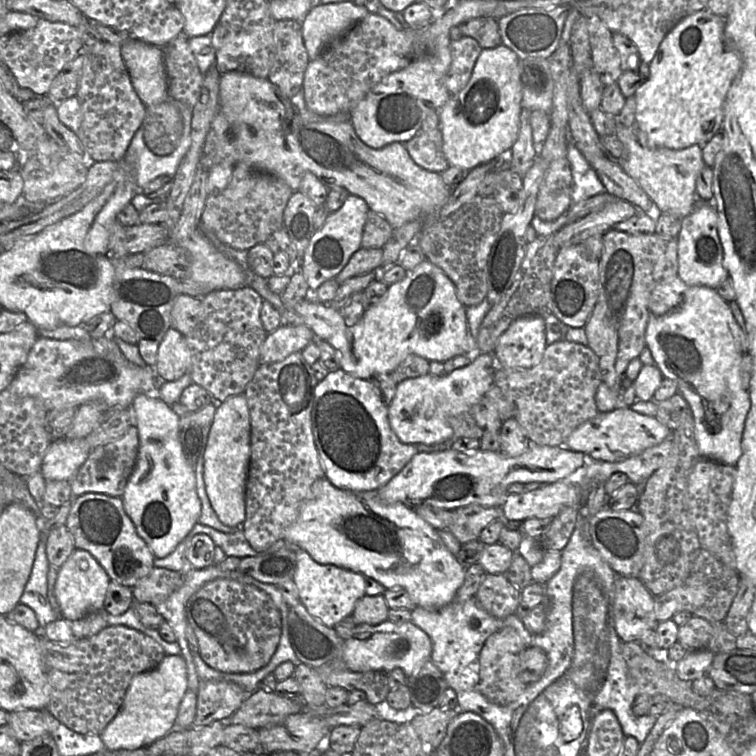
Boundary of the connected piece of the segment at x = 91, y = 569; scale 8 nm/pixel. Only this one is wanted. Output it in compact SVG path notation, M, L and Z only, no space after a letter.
M76 548L60 567L55 584L55 596L60 605L62 617L77 620L104 609L104 600L110 581L105 569L91 553Z

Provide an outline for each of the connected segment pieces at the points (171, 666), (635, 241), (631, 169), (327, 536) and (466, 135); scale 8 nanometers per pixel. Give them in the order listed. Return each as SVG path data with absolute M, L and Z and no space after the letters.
M166 655L153 670L136 674L115 717L99 735L106 751L137 750L165 737L175 728L179 705L188 690L182 655Z
M611 228L602 235L602 242L603 249L598 265L598 298L584 329L588 346L599 359L602 381L612 391L621 393L621 380L629 363L639 357L646 347L646 328L651 293L658 284L678 273L677 237L663 237L655 233L635 235Z
M618 123L615 135L627 152L626 161L621 168L639 184L651 199L654 208L680 220L689 215L696 206L696 178L705 165L701 145L678 150L651 147L635 126L625 127Z
M326 477L311 486L296 521L286 530L289 546L306 551L317 563L331 564L375 579L386 589L402 587L416 606L438 609L450 604L465 579L466 566L445 546L438 530L421 518L413 507L401 502L387 503L376 490L340 489Z
M503 44L483 49L467 85L452 94L439 110L442 151L450 166L470 171L478 165L492 161L513 146L523 109L520 59Z

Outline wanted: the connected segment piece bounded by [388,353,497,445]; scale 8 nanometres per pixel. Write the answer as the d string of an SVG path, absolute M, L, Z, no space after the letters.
M480 353L470 364L442 376L428 373L401 381L388 407L392 430L406 444L430 445L449 440L454 432L449 419L467 411L485 395L494 384L496 370L497 363L492 353Z

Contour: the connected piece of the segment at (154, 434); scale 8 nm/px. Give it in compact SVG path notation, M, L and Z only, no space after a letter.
M146 394L134 398L131 410L132 425L138 428L139 449L134 470L122 495L123 506L153 555L164 558L176 549L201 515L195 470L188 463L179 439L179 415L183 416L188 410L179 403L169 406Z

